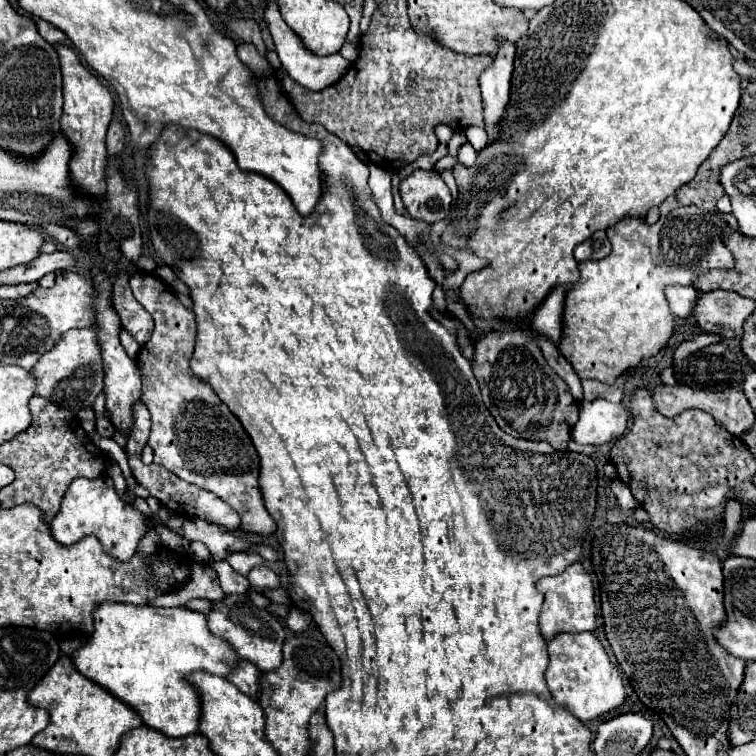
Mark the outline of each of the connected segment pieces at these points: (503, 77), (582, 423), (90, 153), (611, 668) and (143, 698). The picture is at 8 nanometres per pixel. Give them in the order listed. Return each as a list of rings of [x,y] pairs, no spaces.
[[[500,40],[500,50],[492,56],[492,64],[480,74],[480,90],[484,98],[484,120],[490,138],[500,134],[500,118],[508,106],[510,78],[514,68],[514,44]]]
[[[604,398],[593,401],[581,403],[578,422],[570,432],[572,440],[582,446],[602,446],[612,442],[626,432],[628,424],[628,412],[624,404],[612,404]]]
[[[58,46],[62,76],[64,76],[64,114],[60,118],[62,136],[72,144],[72,184],[80,188],[80,192],[88,192],[88,196],[104,196],[104,176],[106,176],[106,130],[112,118],[114,100],[110,92],[84,68],[76,56],[76,52],[68,46]]]
[[[592,632],[580,634],[558,634],[548,644],[548,670],[546,670],[546,684],[554,696],[554,700],[576,714],[582,722],[594,720],[614,708],[618,708],[624,698],[624,682],[618,666],[614,666],[604,652],[602,644]]]
[[[102,604],[96,612],[92,612],[92,616],[94,632],[90,634],[86,644],[72,652],[72,664],[76,666],[76,670],[94,684],[108,690],[114,698],[122,700],[128,706],[134,706],[136,714],[142,716],[142,722],[146,726],[174,738],[198,732],[200,696],[184,676],[194,670],[228,676],[230,668],[238,662],[238,654],[234,652],[234,648],[208,630],[206,616],[188,608],[154,608],[136,604]]]

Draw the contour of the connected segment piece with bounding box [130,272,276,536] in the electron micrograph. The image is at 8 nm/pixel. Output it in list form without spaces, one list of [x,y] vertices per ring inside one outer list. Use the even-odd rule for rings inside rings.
[[[136,272],[130,278],[130,288],[134,292],[134,298],[150,312],[154,318],[154,332],[152,338],[140,348],[136,362],[142,372],[142,402],[146,404],[148,412],[152,414],[152,432],[148,438],[148,444],[154,450],[154,462],[164,466],[166,470],[174,472],[178,478],[196,484],[208,492],[214,492],[218,498],[222,498],[226,504],[230,504],[240,514],[240,528],[246,534],[258,534],[258,536],[270,536],[276,532],[276,522],[264,508],[264,500],[258,488],[258,454],[252,446],[252,440],[244,432],[238,418],[228,410],[228,406],[214,394],[214,390],[202,382],[198,376],[192,374],[188,360],[194,350],[194,338],[196,338],[196,322],[192,310],[184,308],[172,294],[166,284],[154,276]]]

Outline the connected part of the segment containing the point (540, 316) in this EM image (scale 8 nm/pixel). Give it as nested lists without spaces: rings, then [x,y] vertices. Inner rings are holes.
[[[556,288],[552,294],[540,304],[540,308],[532,314],[530,324],[536,332],[550,336],[554,342],[560,340],[562,334],[562,310],[564,310],[564,294],[566,288]]]

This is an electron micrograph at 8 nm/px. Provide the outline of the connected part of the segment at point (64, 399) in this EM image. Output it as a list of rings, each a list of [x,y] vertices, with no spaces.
[[[94,328],[68,330],[60,342],[36,362],[32,374],[36,376],[36,394],[46,398],[50,404],[68,408],[74,414],[86,406],[92,406],[104,388],[104,370]]]

